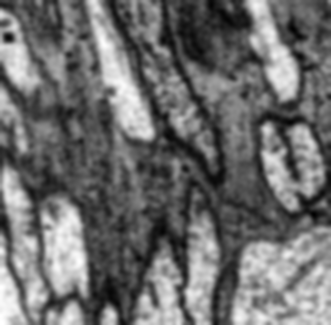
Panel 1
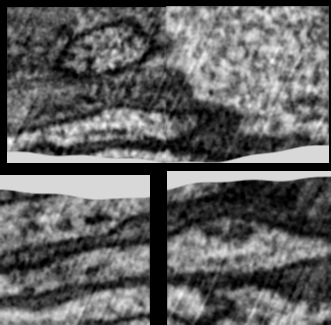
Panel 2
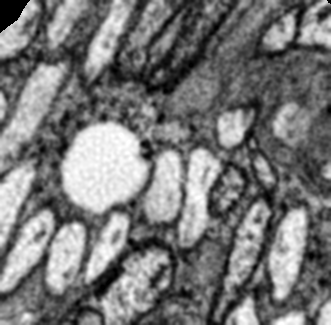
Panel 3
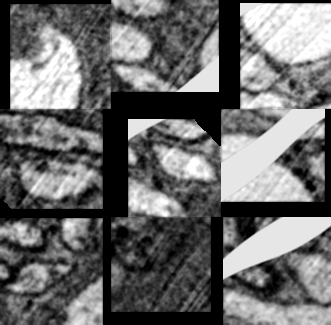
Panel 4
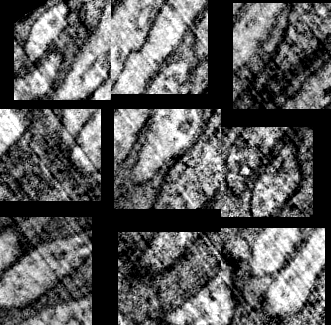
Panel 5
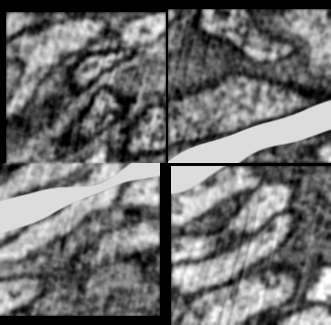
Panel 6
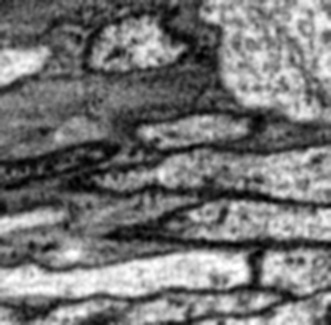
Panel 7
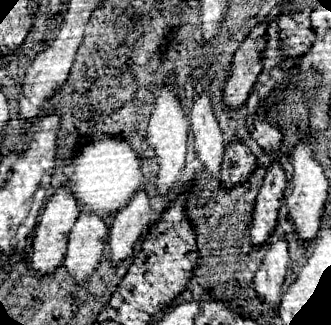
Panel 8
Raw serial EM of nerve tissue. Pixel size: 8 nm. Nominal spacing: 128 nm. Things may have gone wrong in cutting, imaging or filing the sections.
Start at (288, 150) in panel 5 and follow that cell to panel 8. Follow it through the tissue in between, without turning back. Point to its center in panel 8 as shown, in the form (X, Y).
(264, 219)

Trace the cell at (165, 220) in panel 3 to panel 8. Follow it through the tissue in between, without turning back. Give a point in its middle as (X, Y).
(166, 132)

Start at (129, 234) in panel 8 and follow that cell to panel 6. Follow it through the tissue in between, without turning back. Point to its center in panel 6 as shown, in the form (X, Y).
(178, 203)

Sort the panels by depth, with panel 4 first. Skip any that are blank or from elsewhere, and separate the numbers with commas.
4, 3, 8, 6, 5, 1, 7, 2

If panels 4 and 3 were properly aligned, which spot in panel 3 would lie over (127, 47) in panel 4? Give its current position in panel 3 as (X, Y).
(56, 292)

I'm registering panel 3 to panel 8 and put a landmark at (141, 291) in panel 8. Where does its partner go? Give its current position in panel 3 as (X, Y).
(122, 286)

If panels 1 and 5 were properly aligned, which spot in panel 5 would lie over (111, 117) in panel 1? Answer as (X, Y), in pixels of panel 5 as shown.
(162, 78)

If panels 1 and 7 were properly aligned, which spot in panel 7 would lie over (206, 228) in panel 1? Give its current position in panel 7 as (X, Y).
(233, 125)

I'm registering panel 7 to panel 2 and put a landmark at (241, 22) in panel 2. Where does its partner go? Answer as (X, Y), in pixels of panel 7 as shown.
(245, 31)

